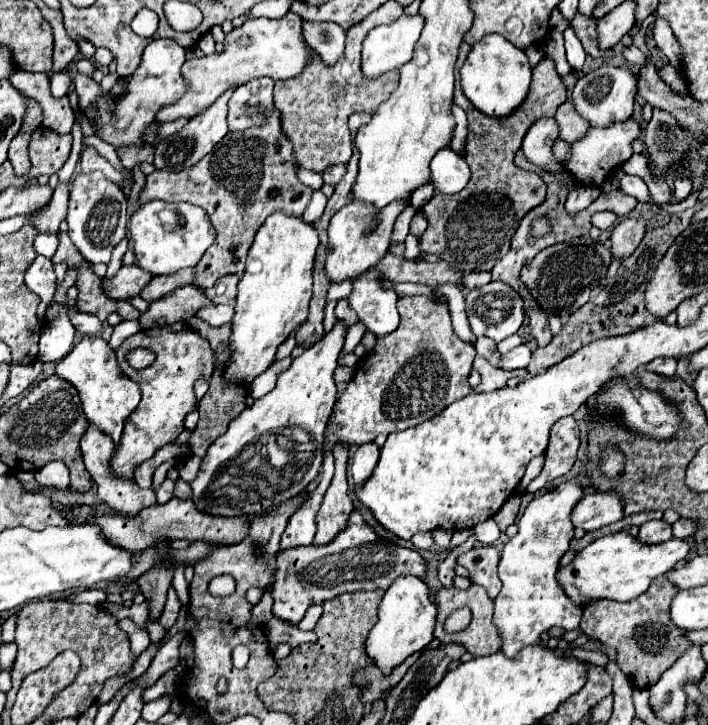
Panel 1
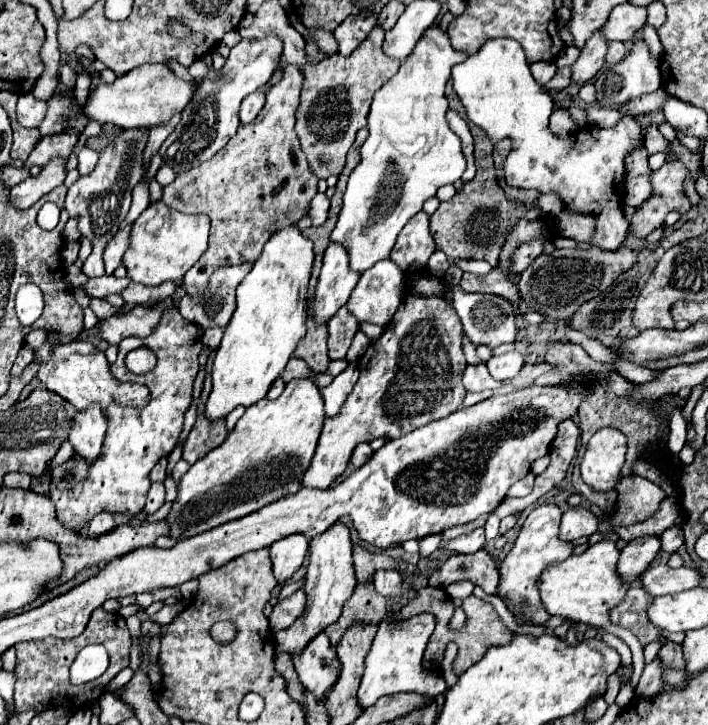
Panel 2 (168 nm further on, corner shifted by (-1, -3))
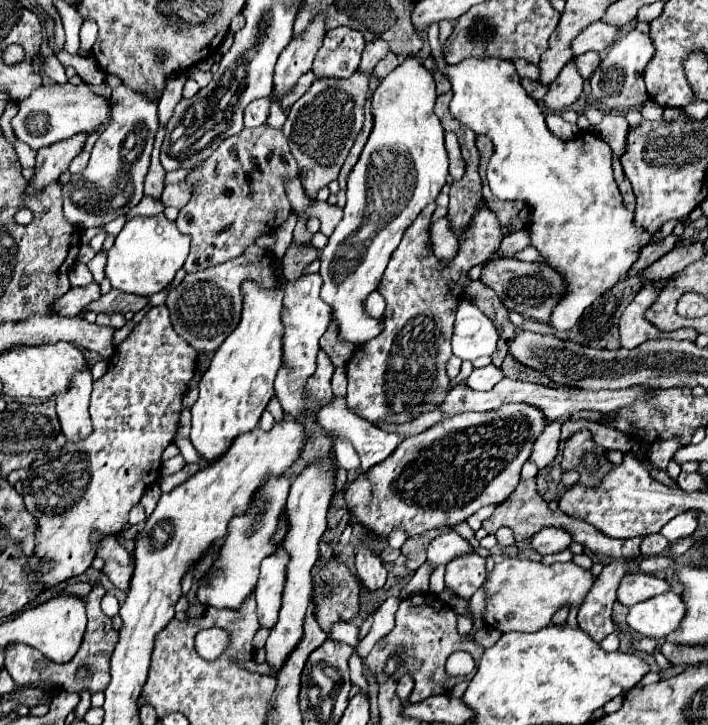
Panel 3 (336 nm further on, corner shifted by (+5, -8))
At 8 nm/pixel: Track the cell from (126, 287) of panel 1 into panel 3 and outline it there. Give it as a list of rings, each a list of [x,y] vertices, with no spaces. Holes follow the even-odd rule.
[[[88,283],[84,287],[72,287],[66,295],[58,297],[52,303],[52,311],[60,317],[74,317],[78,315],[88,303],[100,299],[98,283]]]

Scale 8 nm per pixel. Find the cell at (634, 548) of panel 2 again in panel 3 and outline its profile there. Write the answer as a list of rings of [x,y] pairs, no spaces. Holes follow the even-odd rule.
[[[614,559],[610,565],[606,565],[578,609],[578,625],[598,643],[614,631],[614,623],[610,617],[612,605],[616,601],[618,583],[622,575],[628,573],[628,569],[630,561],[624,559]]]

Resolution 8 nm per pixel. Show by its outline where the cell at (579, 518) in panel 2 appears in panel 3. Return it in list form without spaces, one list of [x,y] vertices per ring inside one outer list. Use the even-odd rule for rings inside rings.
[[[548,527],[548,529],[538,531],[530,541],[532,549],[542,557],[550,555],[550,553],[558,553],[558,551],[566,549],[570,543],[572,543],[570,535],[566,535],[566,531],[560,531],[556,527]]]

